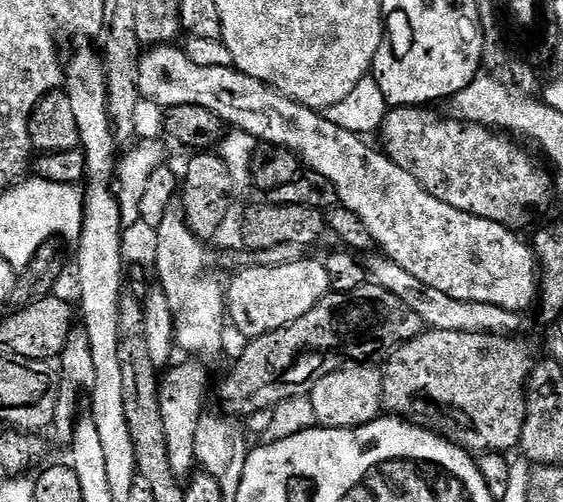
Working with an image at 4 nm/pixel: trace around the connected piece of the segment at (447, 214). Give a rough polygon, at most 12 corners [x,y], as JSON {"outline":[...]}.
{"outline":[[181,47],[138,59],[143,101],[204,106],[291,148],[420,282],[527,311],[537,256],[428,194],[361,135]]}

